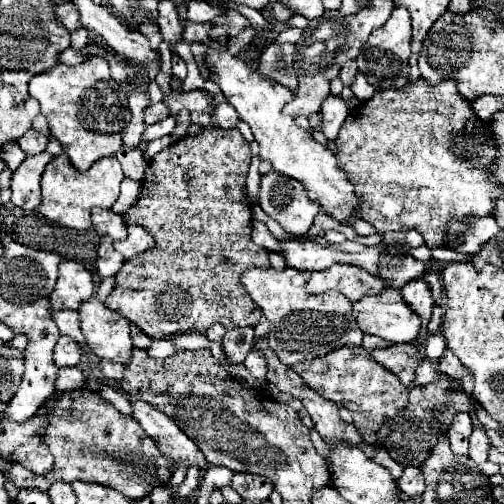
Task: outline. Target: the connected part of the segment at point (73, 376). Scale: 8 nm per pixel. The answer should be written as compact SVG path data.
M60 368L57 373L56 390L69 391L85 386L85 379L81 370L77 368Z

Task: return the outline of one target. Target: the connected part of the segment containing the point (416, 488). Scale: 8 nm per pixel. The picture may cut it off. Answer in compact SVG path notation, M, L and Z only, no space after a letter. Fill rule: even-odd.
M407 466L407 468L403 470L403 476L397 480L397 486L399 486L399 490L401 490L405 496L409 496L409 498L415 498L415 496L423 494L423 490L425 490L425 480L423 480L421 470L415 468L415 466Z

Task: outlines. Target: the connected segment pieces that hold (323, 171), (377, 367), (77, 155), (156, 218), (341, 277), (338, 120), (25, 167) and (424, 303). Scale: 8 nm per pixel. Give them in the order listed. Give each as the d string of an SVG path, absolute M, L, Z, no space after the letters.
M209 48L207 68L209 80L221 88L227 102L239 112L239 118L251 126L251 132L259 144L259 158L269 160L277 172L299 180L307 188L309 200L317 202L339 224L349 224L351 218L359 216L361 198L357 198L353 184L347 180L347 174L341 172L335 154L323 144L317 144L307 130L297 128L293 118L281 114L283 106L293 98L289 88L273 80L265 80L257 72L251 74L249 60L243 56L231 56L229 50Z
M343 346L341 350L333 350L325 356L317 356L313 360L297 362L291 366L319 396L331 400L339 406L345 406L353 414L353 426L357 428L361 438L369 444L377 444L377 430L389 418L397 418L399 410L407 406L409 388L399 382L395 374L385 370L379 362L371 358L371 354L363 348Z
M91 58L77 66L57 64L47 72L35 74L29 82L29 94L41 104L51 136L61 142L79 172L89 170L95 160L113 156L121 148L131 112L125 88L111 78L109 64L103 58Z
M217 128L195 136L185 136L161 150L149 162L143 178L139 202L123 216L125 222L137 222L155 238L155 248L131 258L123 264L117 278L117 288L107 296L105 306L123 314L137 324L149 338L169 338L187 330L207 330L213 324L223 324L227 330L241 326L257 326L261 308L249 298L241 286L241 272L247 268L269 268L269 252L251 240L251 206L245 196L245 178L251 164L251 150L237 128Z
M337 264L337 266L325 268L321 272L313 272L307 282L307 290L309 290L309 294L337 290L343 296L347 296L351 302L357 302L363 296L379 294L383 290L383 280L357 266L345 266L345 264L339 266Z
M329 94L329 98L325 98L323 106L321 106L321 130L329 140L337 138L339 128L343 126L345 118L349 114L347 104L341 100L341 96L333 96Z
M41 152L35 156L27 156L21 166L13 172L11 182L11 202L23 210L35 210L41 204L41 190L39 180L43 174L43 168L51 162L49 152Z
M417 278L413 282L409 282L407 286L401 288L401 298L405 298L407 306L417 312L417 316L421 318L423 326L421 326L421 334L417 336L417 340L413 340L415 346L421 346L425 344L427 340L427 322L431 318L431 312L433 312L433 300L431 300L431 294L429 294L429 288L427 284L423 282L423 278Z

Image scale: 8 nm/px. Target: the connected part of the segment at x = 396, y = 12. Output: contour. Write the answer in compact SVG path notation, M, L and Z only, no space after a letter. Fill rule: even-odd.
M395 6L389 20L373 30L369 36L365 48L357 56L359 70L367 76L369 84L375 90L389 90L389 88L403 88L407 84L407 74L409 74L409 42L411 42L411 16L409 10L403 6Z

